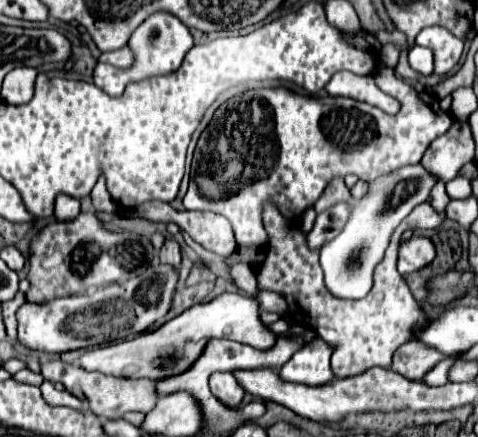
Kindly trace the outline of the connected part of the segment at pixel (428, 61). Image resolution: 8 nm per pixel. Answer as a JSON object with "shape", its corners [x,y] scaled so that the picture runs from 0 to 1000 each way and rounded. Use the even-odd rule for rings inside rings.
{"shape":[[[866,105],[862,114],[858,114],[858,124],[854,124],[854,137],[858,137],[858,151],[866,156],[866,160],[874,160],[879,169],[887,169],[887,174],[895,174],[895,169],[904,169],[904,160],[908,160],[908,151],[904,151],[904,114],[900,110],[883,110],[883,105]]]}

